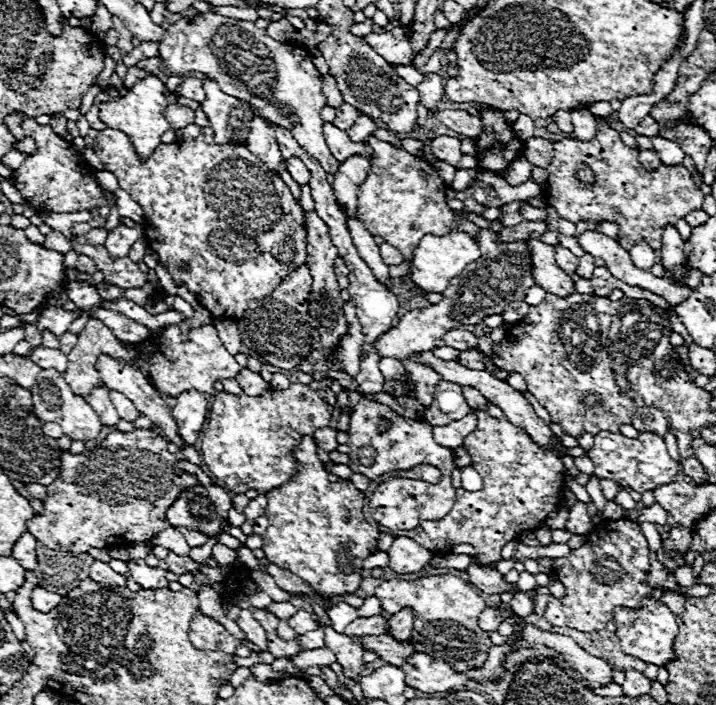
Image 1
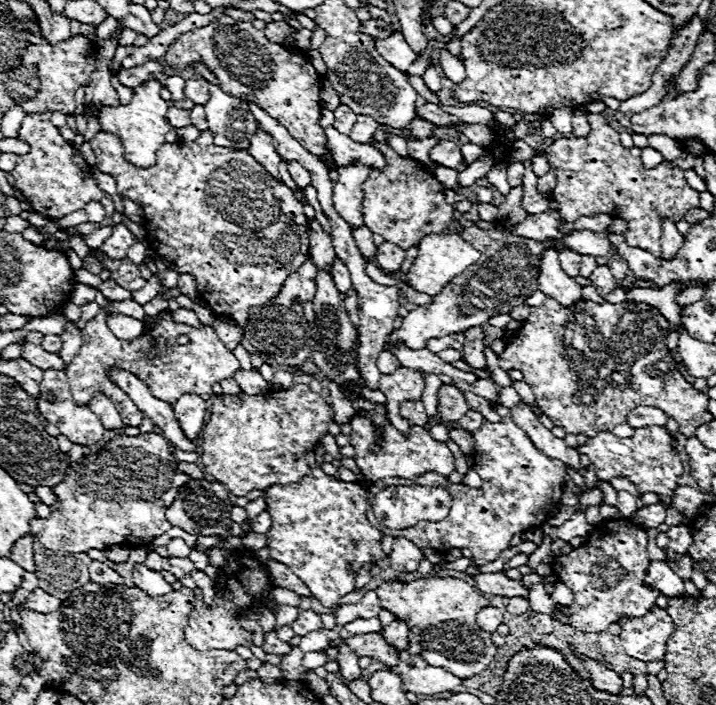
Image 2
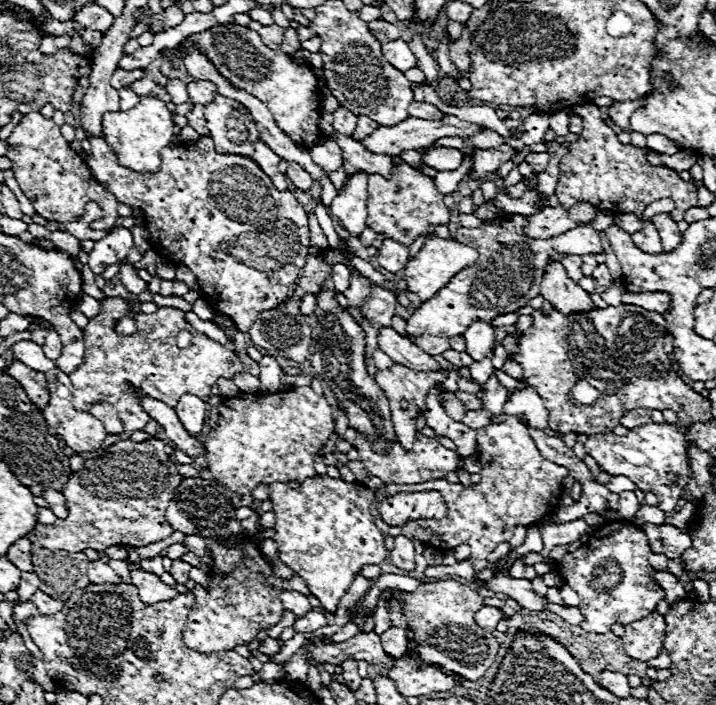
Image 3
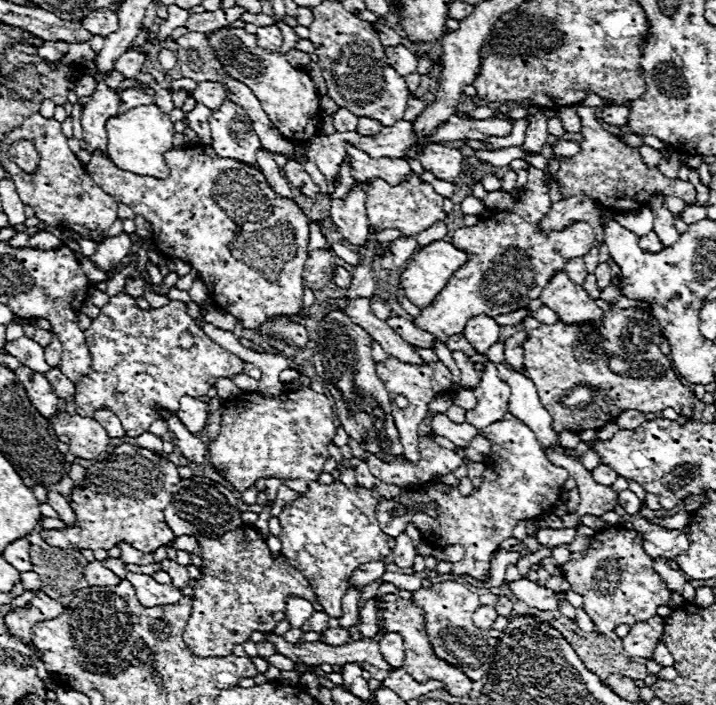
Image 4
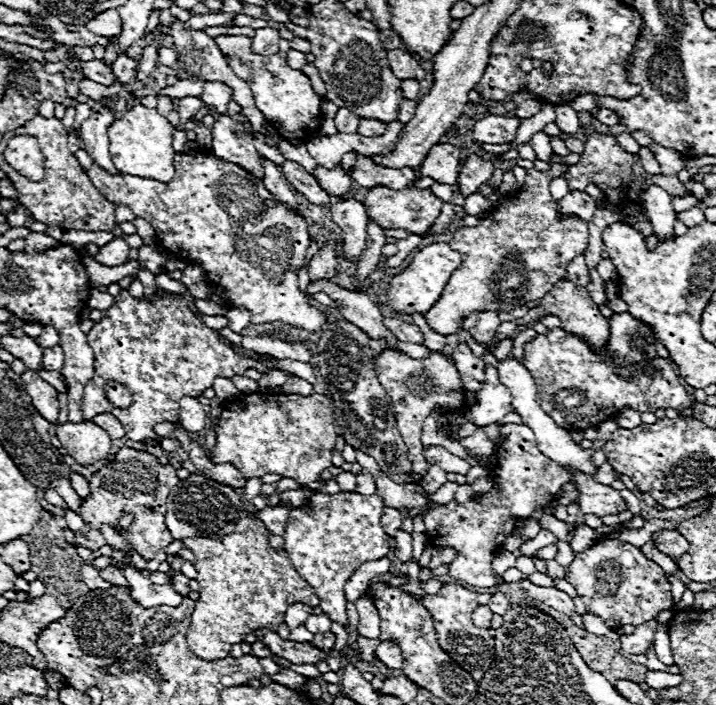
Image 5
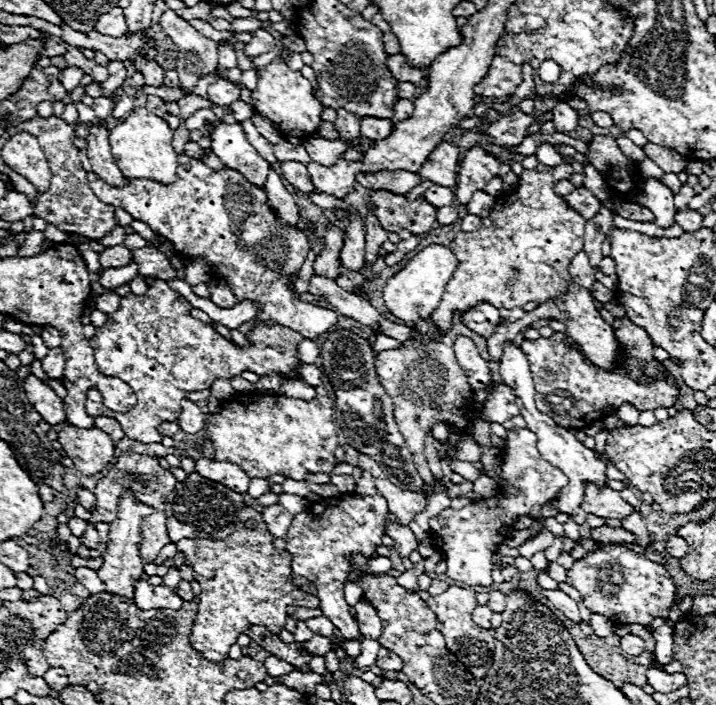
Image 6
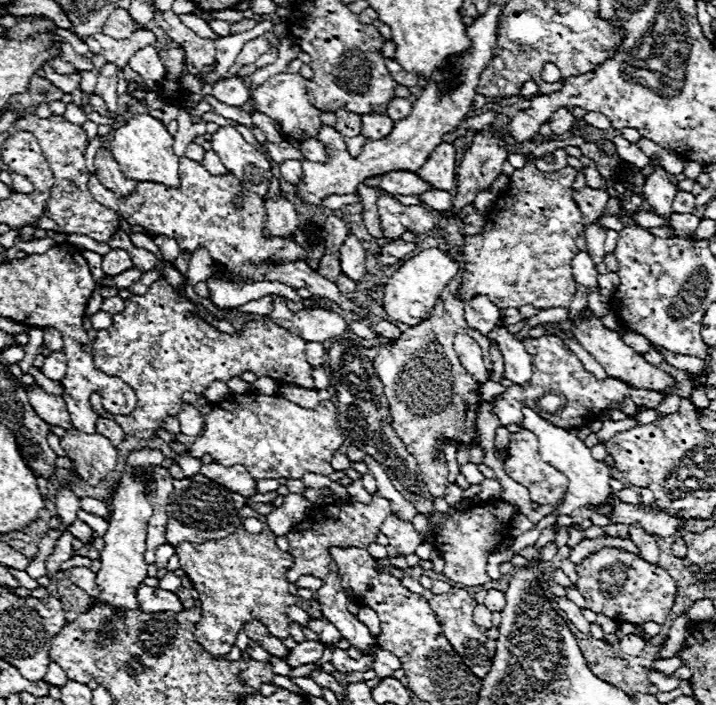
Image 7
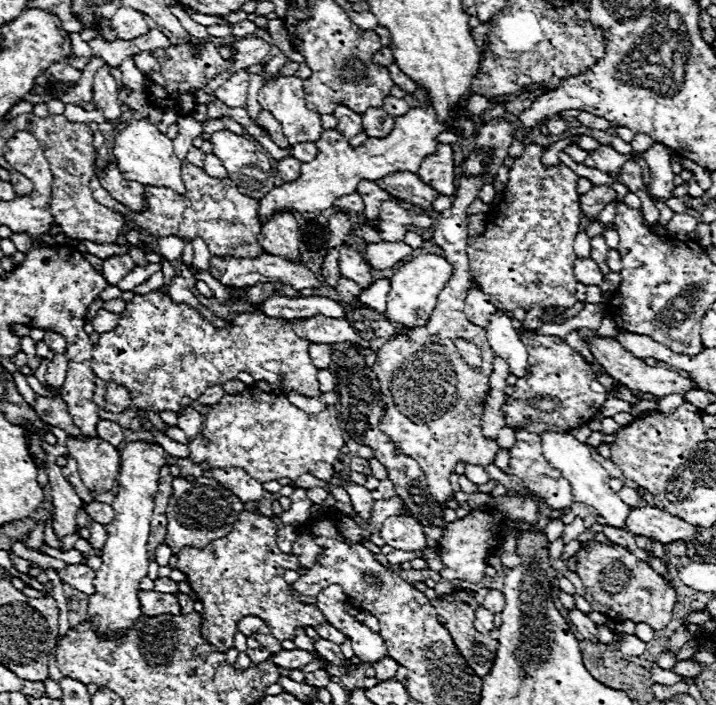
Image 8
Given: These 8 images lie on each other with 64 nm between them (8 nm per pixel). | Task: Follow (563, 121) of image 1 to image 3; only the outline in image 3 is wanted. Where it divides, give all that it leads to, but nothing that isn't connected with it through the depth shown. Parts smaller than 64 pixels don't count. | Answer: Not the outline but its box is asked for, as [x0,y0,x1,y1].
[549,110,569,136]

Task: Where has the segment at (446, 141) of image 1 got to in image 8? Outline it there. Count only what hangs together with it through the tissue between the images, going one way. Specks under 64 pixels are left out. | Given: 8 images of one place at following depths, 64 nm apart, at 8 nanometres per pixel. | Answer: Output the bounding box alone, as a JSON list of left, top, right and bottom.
[416,144,454,196]

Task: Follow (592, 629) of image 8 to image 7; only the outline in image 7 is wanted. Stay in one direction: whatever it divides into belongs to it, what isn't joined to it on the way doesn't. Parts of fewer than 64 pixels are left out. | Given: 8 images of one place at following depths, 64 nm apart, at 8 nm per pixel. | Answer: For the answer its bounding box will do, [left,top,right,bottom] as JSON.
[554,596,590,636]

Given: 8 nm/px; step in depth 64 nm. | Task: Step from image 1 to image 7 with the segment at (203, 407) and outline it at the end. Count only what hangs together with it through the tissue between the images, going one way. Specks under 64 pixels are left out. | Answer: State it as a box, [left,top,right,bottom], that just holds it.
[178,402,204,436]

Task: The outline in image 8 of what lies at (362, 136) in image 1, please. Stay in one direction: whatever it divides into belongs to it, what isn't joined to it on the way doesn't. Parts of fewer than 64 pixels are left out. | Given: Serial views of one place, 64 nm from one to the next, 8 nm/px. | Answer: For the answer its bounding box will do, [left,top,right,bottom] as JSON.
[362,108,394,138]

